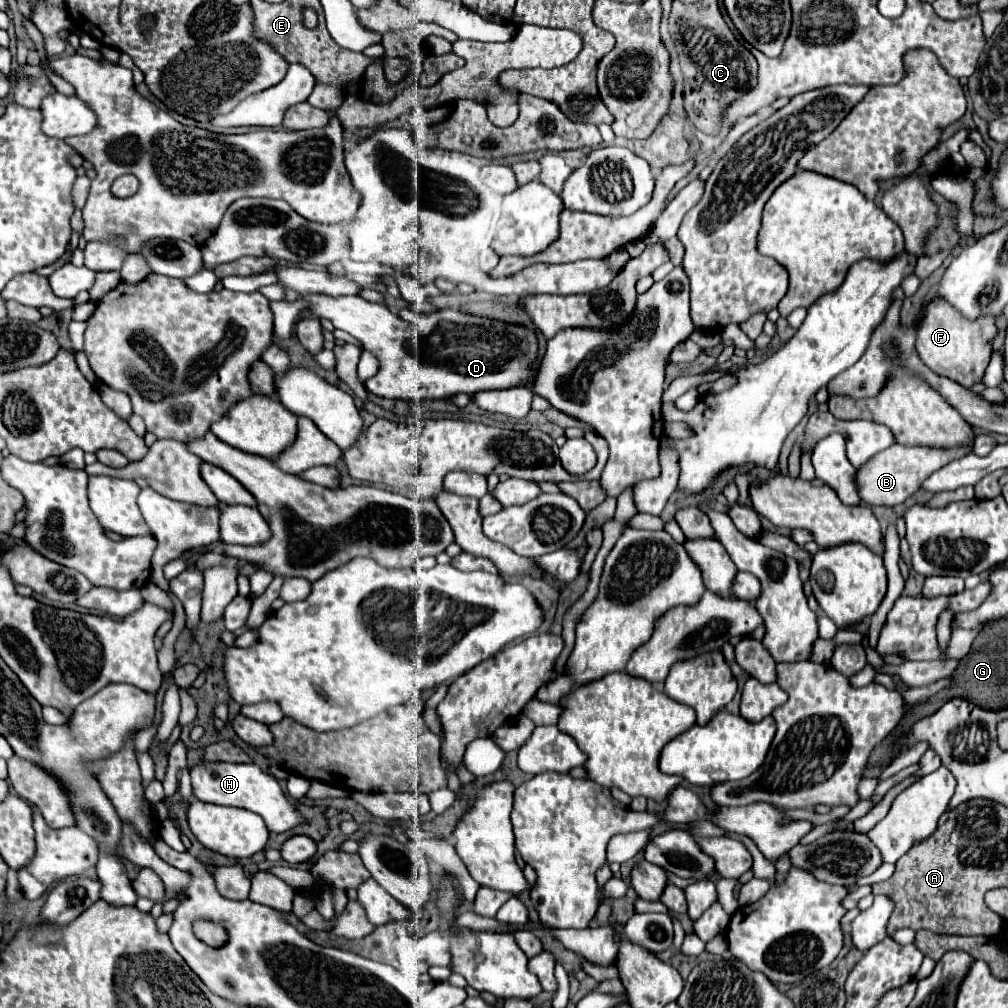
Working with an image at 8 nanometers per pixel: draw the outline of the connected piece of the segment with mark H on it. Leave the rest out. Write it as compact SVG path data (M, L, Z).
M223 761L197 763L191 769L191 785L193 785L193 795L203 803L241 807L241 809L261 815L271 833L285 833L285 831L305 823L305 817L285 797L277 779L269 773L263 773L253 763L223 763Z

